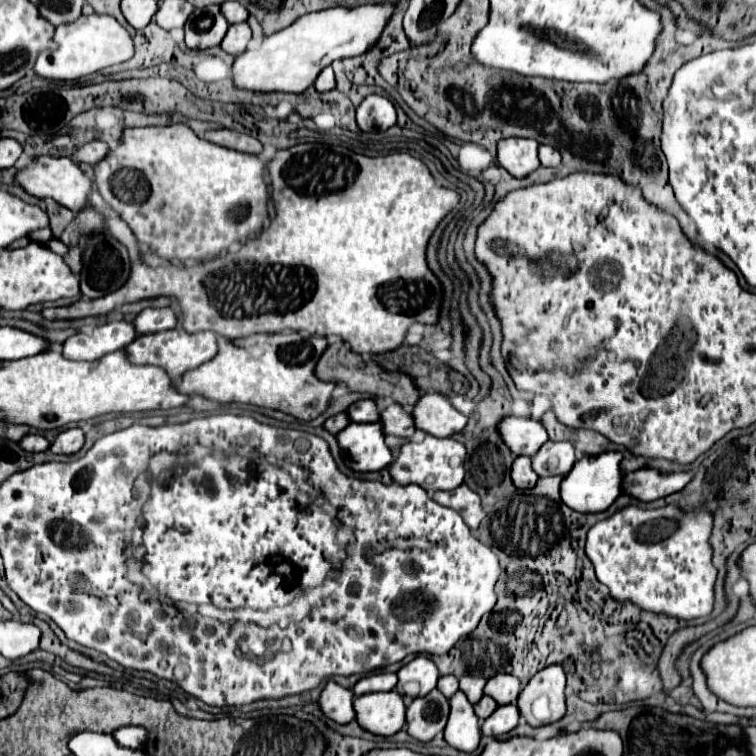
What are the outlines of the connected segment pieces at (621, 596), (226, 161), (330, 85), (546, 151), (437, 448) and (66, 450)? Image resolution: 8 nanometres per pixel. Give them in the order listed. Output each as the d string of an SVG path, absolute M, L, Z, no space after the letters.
M629 505L589 529L585 554L595 565L597 579L609 587L611 597L619 601L633 601L641 609L653 613L665 613L677 619L697 619L709 615L713 609L713 583L717 579L717 571L711 563L711 527L713 517L709 511L683 513L677 505L659 509L639 509Z
M177 123L167 127L123 129L121 143L95 165L95 185L101 197L105 197L105 201L131 227L141 245L171 263L181 263L181 259L211 259L229 249L231 243L241 243L249 235L261 231L269 203L263 171L265 161L257 155L209 143L197 137L187 125Z
M325 67L321 71L321 75L315 81L315 89L317 91L331 91L331 89L335 89L335 77L333 77L333 69L331 67Z
M539 145L539 161L543 167L557 167L561 155L557 153L557 149L551 149L549 145Z
M427 435L423 441L419 443L405 443L401 447L399 457L393 461L393 465L389 467L391 479L399 485L409 485L409 483L417 483L421 485L425 491L433 489L433 491L451 491L455 487L459 487L463 483L465 477L465 469L463 469L463 461L465 461L465 447L455 441L455 439L437 439L433 435Z
M71 427L71 429L65 429L63 433L57 435L55 443L51 445L51 451L55 455L73 455L83 447L83 443L85 443L83 431L79 427Z

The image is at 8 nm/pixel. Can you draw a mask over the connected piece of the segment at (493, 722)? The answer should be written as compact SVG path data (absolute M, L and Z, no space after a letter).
M503 705L481 723L481 733L491 735L491 737L499 737L499 735L505 735L511 729L515 729L517 721L519 721L517 705Z

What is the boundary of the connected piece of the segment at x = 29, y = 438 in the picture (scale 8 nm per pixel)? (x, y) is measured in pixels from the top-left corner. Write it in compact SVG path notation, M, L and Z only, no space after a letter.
M25 435L19 445L29 453L37 453L37 451L47 451L49 449L49 441L45 437L41 437L41 435Z

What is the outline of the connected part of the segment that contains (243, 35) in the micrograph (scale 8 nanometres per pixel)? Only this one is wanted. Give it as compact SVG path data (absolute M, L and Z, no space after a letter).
M247 23L231 25L225 39L221 41L221 49L225 53L231 53L231 55L241 55L245 51L249 39L251 39L251 29Z

